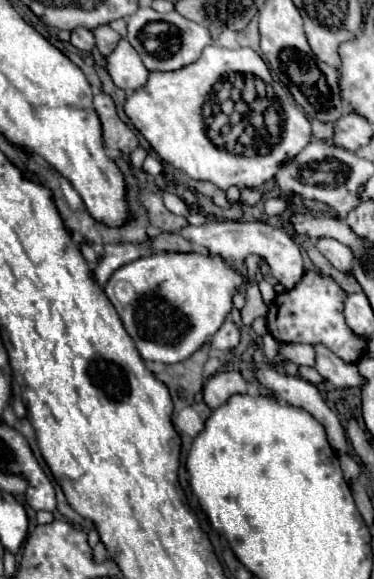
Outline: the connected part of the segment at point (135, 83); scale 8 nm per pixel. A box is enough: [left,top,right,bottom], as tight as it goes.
[106,38,148,92]

